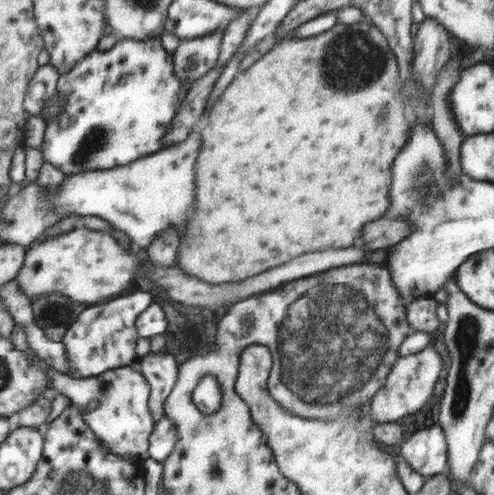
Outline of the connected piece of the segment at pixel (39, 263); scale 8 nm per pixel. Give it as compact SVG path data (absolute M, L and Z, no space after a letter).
M77 225L68 233L43 239L28 248L23 267L15 279L21 292L32 302L49 294L63 294L81 304L103 303L119 297L119 292L129 288L142 269L143 254L124 248L113 234Z

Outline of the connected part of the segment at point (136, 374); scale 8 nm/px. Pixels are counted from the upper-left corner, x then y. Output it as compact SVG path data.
M138 364L109 370L103 374L75 378L46 365L54 393L64 395L81 408L85 422L97 434L101 444L117 456L129 456L136 462L149 460L149 438L156 428L150 408L152 387Z

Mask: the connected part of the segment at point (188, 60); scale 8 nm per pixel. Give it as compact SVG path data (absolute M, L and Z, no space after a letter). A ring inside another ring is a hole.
M223 30L194 39L180 39L178 47L172 53L175 58L175 71L177 78L187 84L187 91L193 87L197 80L215 69L219 52L221 52L221 37Z

